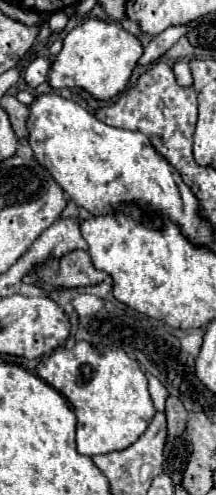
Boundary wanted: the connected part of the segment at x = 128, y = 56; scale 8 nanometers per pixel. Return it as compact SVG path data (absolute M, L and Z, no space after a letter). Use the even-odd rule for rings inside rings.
M86 17L64 37L64 47L54 57L50 69L50 85L54 89L60 87L72 89L76 85L94 95L96 99L102 101L112 99L126 89L132 69L140 59L140 53L142 53L140 39L130 31L126 31L118 21L102 21Z

